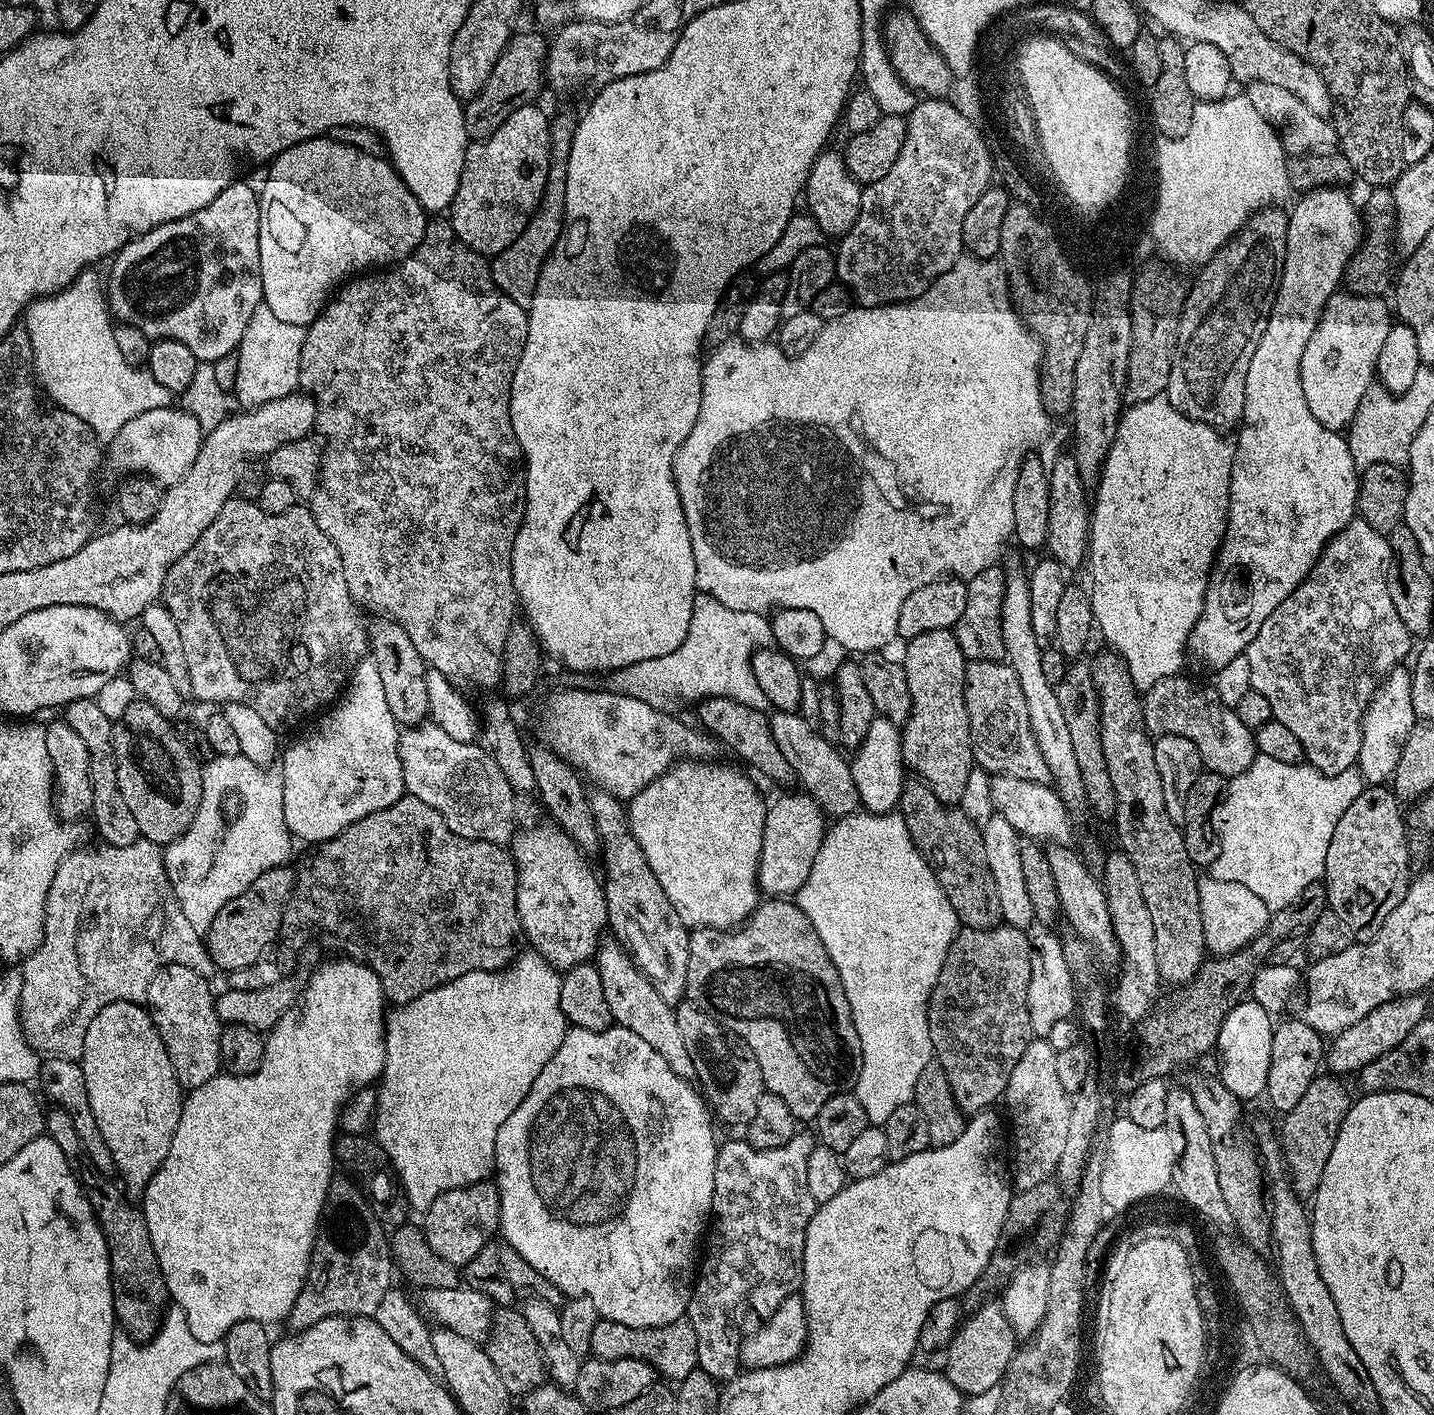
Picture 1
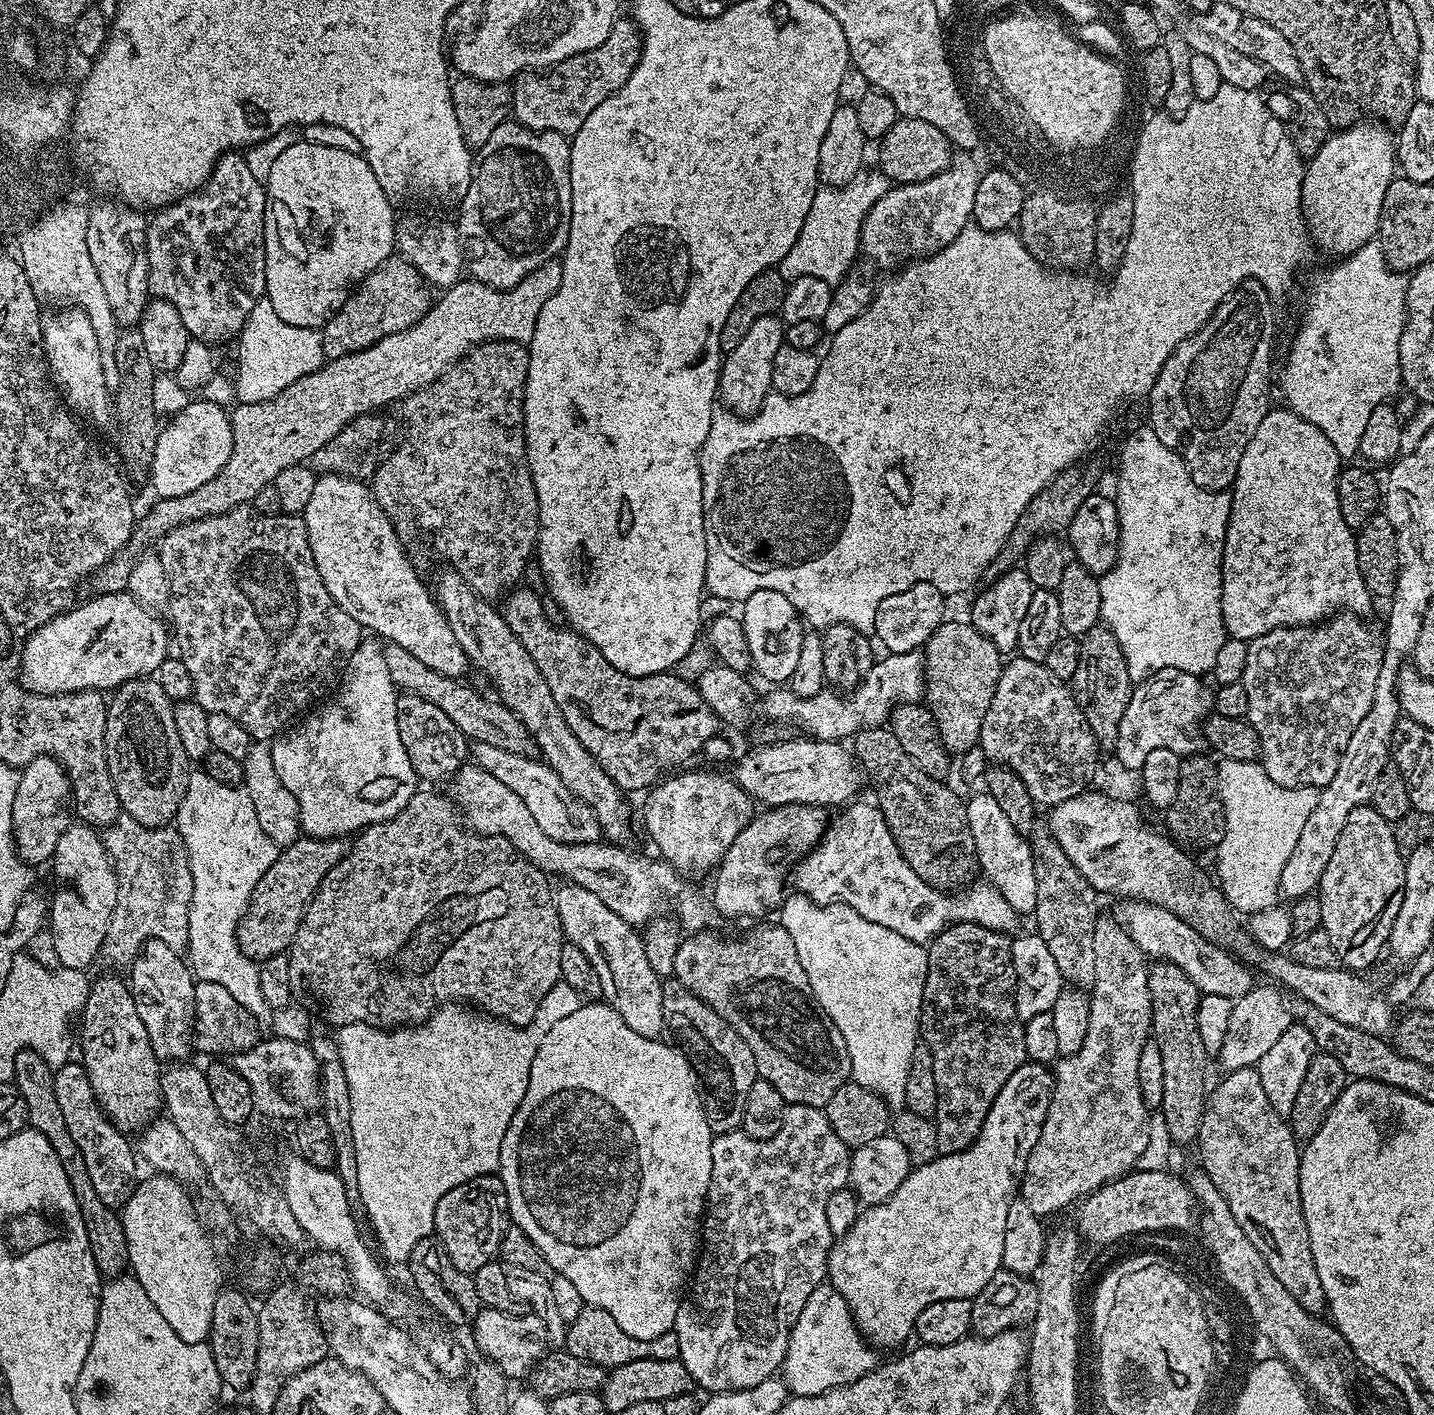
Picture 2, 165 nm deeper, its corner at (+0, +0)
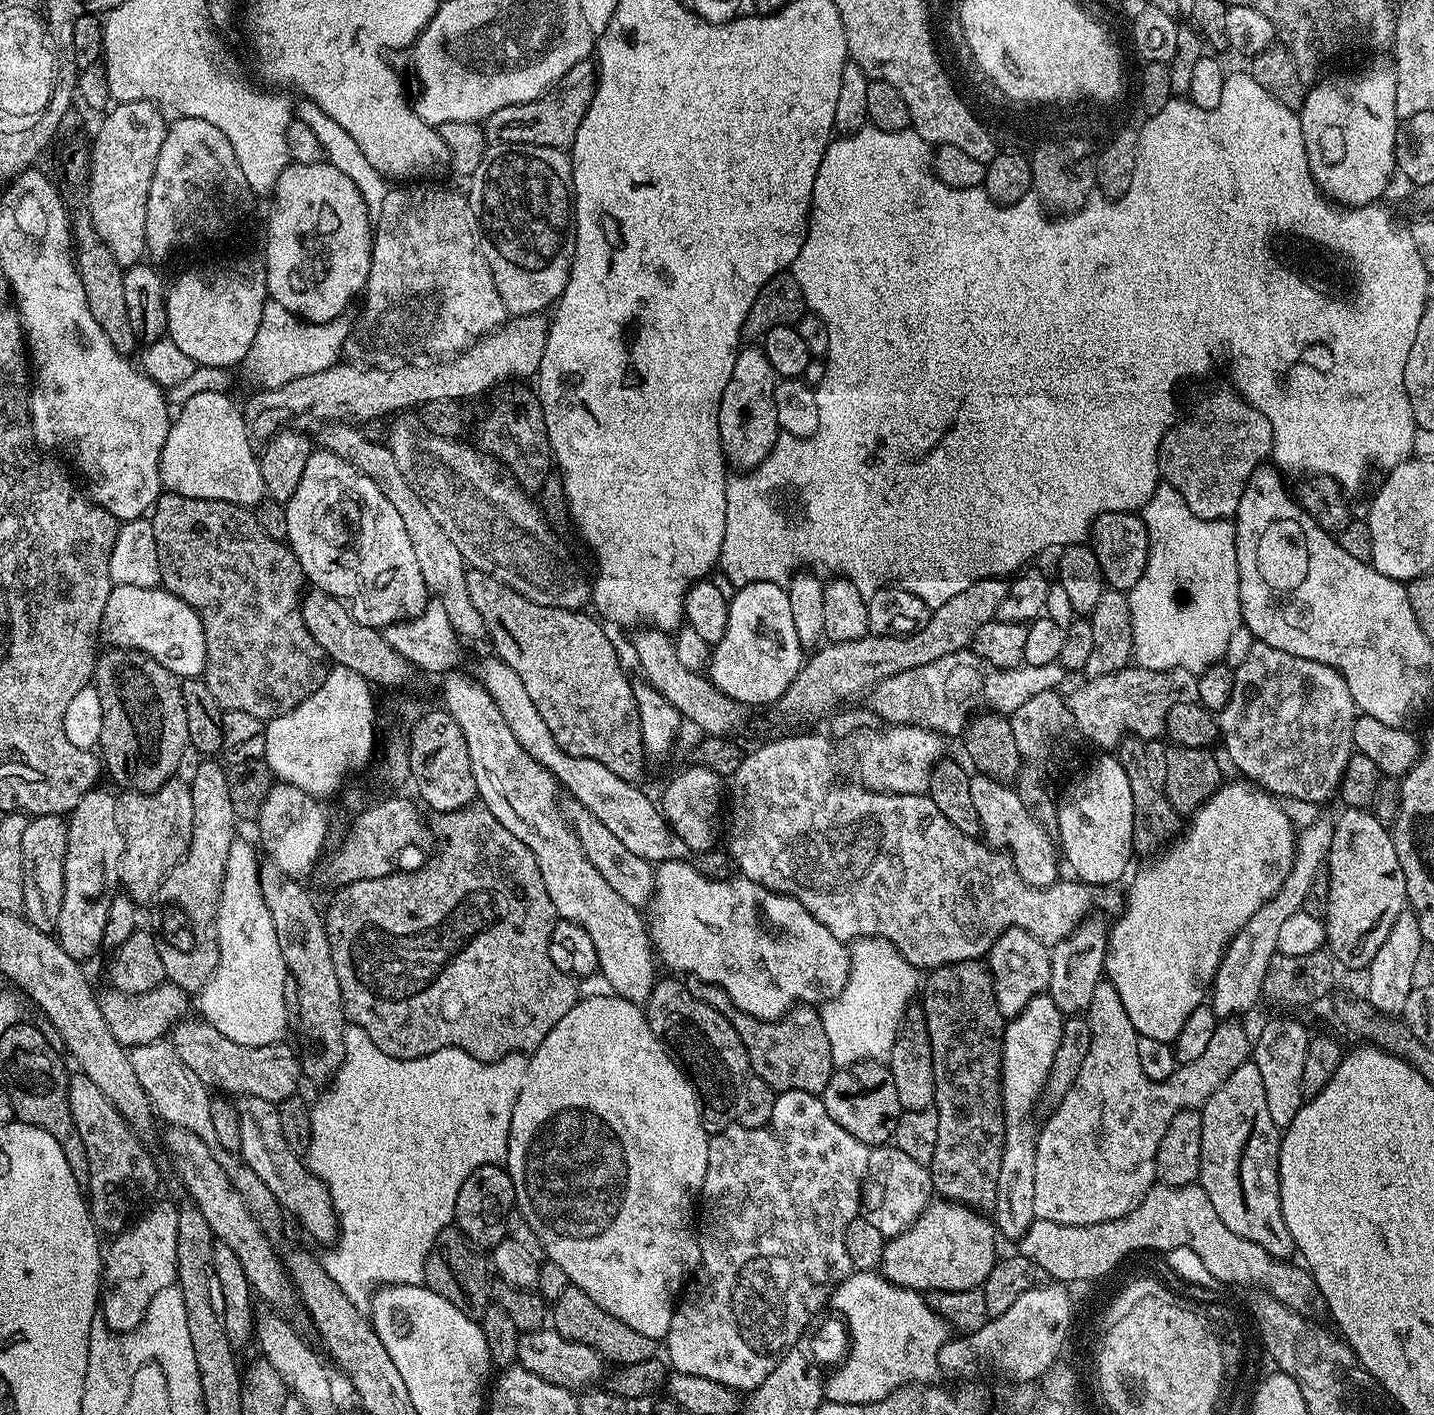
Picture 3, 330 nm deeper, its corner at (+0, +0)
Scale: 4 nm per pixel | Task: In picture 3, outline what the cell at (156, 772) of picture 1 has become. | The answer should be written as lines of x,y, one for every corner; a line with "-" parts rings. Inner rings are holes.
109,647
108,652
101,651
96,662
96,675
94,677
94,685
98,692
98,697
102,702
102,730
100,743
98,745
99,755
102,757
103,767
112,775
112,780
124,790
133,792
153,792
158,790
167,780
173,779
177,775
176,772
180,768
180,763
184,760
184,751
189,751
190,745
187,734
186,724
186,708
183,706
183,694
181,690
181,681
170,670
166,670
166,666
162,666
158,662
154,662
146,655
145,652
136,652
132,648
114,648

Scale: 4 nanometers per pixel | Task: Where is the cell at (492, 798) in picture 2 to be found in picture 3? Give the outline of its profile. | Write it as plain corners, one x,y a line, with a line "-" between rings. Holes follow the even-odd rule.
661,860
654,873
656,890
652,894
651,904
646,909
646,923
652,947
658,953
659,963
661,960
666,967
673,968
676,972
691,974
697,976
699,980
716,984
722,990
726,990
726,994
732,999
734,1006
738,1006
738,1010
759,1020
781,1020
797,1006
823,1006
838,994
842,994
852,965
852,957
845,941
834,938
834,934
830,934
830,930
826,930
826,926
822,926
822,922
818,922
818,918
814,918
814,914
810,914
810,910
806,910
806,906
802,906
802,902
798,902
793,896
786,896
783,892
772,892
753,880
707,876
700,872
695,863
688,860

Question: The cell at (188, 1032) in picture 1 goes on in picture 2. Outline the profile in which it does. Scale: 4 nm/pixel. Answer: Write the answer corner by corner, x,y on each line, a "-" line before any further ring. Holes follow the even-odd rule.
147,940
140,955
144,956
132,964
130,987
134,1006
138,1006
138,1016
146,1026
146,1034
150,1034
154,1054
164,1062
187,1061
188,1055
194,1052
192,1027
196,1017
194,994
197,981
191,967
177,949
166,946
166,942
161,940

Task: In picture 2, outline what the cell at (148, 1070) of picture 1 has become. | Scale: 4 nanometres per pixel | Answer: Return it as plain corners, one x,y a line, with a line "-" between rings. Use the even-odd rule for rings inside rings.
100,976
97,980
95,977
91,981
88,1001
78,1024
78,1052
84,1055
82,1063
88,1072
90,1086
94,1086
94,1094
112,1123
125,1134
136,1134
147,1128
162,1108
162,1061
154,1054
150,1034
146,1034
146,1026
138,1016
138,1006
134,1006
132,989
125,981
123,984
116,976

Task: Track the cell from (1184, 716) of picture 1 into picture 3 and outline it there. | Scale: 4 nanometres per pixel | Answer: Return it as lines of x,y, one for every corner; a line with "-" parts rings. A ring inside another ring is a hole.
1129,666
1123,668
1121,672
1111,672
1109,676
1099,676
1089,679
1088,684
1084,684
1071,697
1067,697
1066,703
1069,712
1072,713
1076,723
1076,731
1081,737
1084,736
1093,744
1096,750
1116,750
1119,749
1122,737
1127,734
1137,736
1145,742
1152,742
1155,736
1164,736
1164,719
1170,710
1170,706
1175,704
1194,704
1198,701
1197,673
1187,672
1181,668
1175,668
1169,672
1155,672
1146,670
1139,666

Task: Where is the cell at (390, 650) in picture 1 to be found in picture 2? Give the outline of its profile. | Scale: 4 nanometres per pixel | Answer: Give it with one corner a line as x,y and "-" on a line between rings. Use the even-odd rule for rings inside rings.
404,692
396,697
396,709
402,746
406,746
406,754
410,754
410,766
414,766
421,781
447,781
469,759
469,741
458,730
458,726
454,726
454,722
450,722
450,718
446,718
438,706
434,706
434,702
426,702
426,698
412,692

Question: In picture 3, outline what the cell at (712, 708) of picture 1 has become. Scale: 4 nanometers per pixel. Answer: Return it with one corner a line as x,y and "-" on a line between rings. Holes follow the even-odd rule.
475,570
468,572
466,590
470,590
470,602
474,602
474,610
482,614
486,640
492,643
491,651
495,658
510,666
522,678
535,709
546,722
558,746
566,754
602,762
603,766
624,780
639,781
646,763
640,733
640,709
633,681
624,677
620,669
620,656
604,633
605,625
595,615
586,616
588,614
583,611
571,612
565,608
538,606
522,598
522,594
510,590
510,586
490,578
490,574

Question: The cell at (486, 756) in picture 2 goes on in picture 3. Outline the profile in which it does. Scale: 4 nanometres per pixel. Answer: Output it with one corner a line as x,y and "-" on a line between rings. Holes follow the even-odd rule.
565,799
562,811
580,840
580,845
590,866
594,866
594,870
598,870
598,874
602,874
602,878
606,878
606,882
610,882
613,890
621,898
626,898
626,902
630,902
630,906
641,910
647,909
652,902
652,894
656,890
656,875
653,865
647,860
638,858
638,854
634,854
633,851
626,850
622,846
622,840
617,839
586,806
582,806
576,799

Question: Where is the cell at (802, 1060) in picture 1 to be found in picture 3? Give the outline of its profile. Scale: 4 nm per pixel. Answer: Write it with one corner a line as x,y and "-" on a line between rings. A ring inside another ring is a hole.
689,975
686,987
690,994
694,994
694,998
718,1010
718,1014
722,1014
730,1022
730,1026
738,1030
738,1038
742,1038
748,1051
749,1069
758,1078
762,1078
762,1082
776,1089
777,1093
790,1090
823,1093
824,1087
830,1082
834,1065
830,1054
830,1038
826,1038
826,1026
822,1026
822,1018
815,1007
797,1006
781,1020
759,1020
738,1010
726,990
716,984

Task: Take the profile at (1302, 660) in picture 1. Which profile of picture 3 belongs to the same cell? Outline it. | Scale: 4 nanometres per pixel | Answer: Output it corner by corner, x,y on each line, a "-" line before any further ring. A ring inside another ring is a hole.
1259,642
1250,650
1246,662
1234,671
1236,677
1230,702
1218,714
1223,755
1232,759
1241,777
1277,798
1301,800
1317,806
1331,796
1333,799
1344,777
1344,768
1354,754
1352,724
1358,715
1344,675
1325,664
1310,662

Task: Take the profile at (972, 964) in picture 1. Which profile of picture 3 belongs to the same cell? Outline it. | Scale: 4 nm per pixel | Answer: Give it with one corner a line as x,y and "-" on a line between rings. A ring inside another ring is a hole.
963,960
957,964
943,964
940,968
933,968
927,973
928,981
923,981
922,996
924,992
924,1021
930,1034
932,1043
932,1057
934,1058
934,1098
932,1099
938,1114
938,1146
934,1146
934,1158
930,1165
932,1173
932,1186
937,1197
953,1204
965,1206
991,1206
996,1203
998,1194
998,1170
1002,1170
1002,1154
1004,1153
1004,1103
1000,1089
1000,1063
1002,1062
1002,1042
1004,1041
1005,1018
996,1009
992,974
980,960

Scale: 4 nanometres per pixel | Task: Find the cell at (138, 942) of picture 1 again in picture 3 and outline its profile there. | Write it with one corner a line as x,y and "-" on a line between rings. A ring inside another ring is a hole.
173,778
153,792
121,791
118,805
124,827
119,883
137,905
144,906
147,900
149,903
155,897
169,870
188,852
194,826
192,789
180,778

